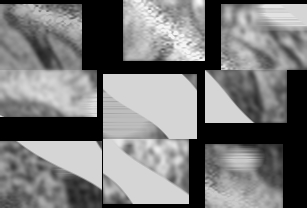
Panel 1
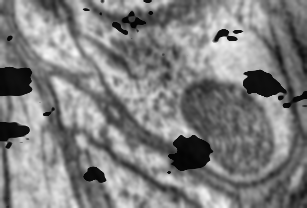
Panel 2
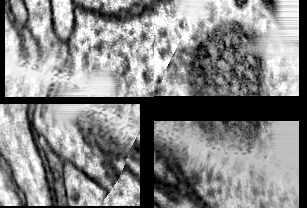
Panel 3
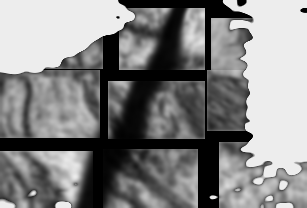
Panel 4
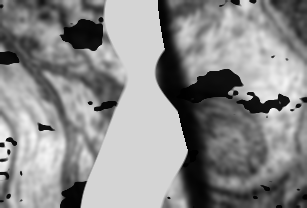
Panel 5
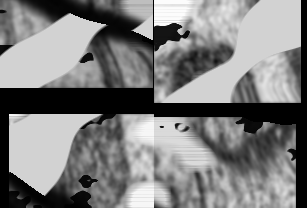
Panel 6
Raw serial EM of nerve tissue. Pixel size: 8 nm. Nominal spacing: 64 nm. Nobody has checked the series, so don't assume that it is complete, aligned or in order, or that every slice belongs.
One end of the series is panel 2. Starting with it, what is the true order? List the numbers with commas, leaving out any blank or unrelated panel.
2, 5, 1, 6, 4, 3

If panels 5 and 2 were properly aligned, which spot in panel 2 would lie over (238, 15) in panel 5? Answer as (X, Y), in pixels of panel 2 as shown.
(231, 14)

